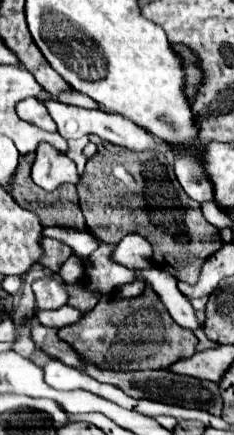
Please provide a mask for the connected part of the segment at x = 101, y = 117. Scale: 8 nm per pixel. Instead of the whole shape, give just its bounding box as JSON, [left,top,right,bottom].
[41,98,175,156]

